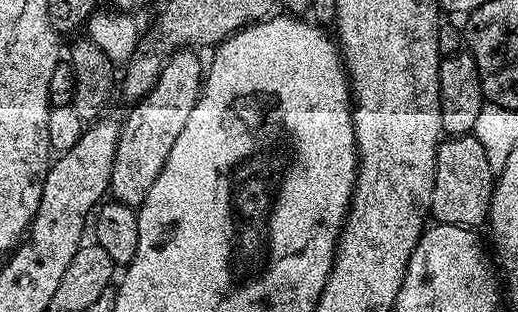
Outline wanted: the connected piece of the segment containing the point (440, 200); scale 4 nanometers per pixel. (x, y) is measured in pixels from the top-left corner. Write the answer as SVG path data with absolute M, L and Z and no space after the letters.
M473 133L459 134L439 141L434 165L434 183L429 213L433 221L444 225L478 228L490 216L496 170L488 164L488 152Z

